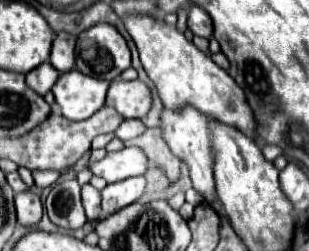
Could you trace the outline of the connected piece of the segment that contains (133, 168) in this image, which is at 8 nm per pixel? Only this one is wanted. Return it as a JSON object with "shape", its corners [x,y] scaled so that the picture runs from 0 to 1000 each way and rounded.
{"shape":[[[440,582],[395,590],[388,606],[356,606],[337,637],[298,661],[298,685],[311,701],[330,701],[350,733],[421,709],[421,701],[472,693],[472,677],[479,677],[479,629]]]}

